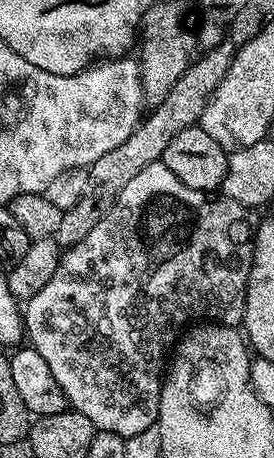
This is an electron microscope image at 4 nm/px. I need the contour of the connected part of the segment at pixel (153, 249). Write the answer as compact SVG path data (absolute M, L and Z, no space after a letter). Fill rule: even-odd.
M164 164L144 167L144 171L140 171L140 175L136 175L128 183L128 187L120 191L116 203L104 215L104 219L100 219L100 223L96 223L96 227L92 227L92 231L88 231L84 239L65 250L56 267L56 275L52 275L44 291L40 291L30 301L25 302L24 333L28 341L30 337L29 344L36 351L40 351L40 356L44 358L44 363L48 363L52 375L56 375L56 383L60 385L60 391L64 391L69 408L92 419L95 430L115 433L125 439L149 434L155 428L158 419L164 380L162 360L165 357L167 360L183 330L191 323L217 323L238 327L245 322L246 288L254 258L256 225L255 222L250 222L251 210L239 201L229 199L213 201L214 199L213 196L196 191L192 187L184 187L184 183L180 183L180 179L176 179L176 175L172 175L172 171L168 171L168 167Z

